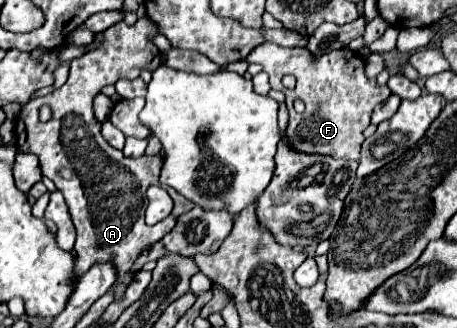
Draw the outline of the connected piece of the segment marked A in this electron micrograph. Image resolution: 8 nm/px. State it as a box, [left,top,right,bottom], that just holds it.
[16,17,194,301]

